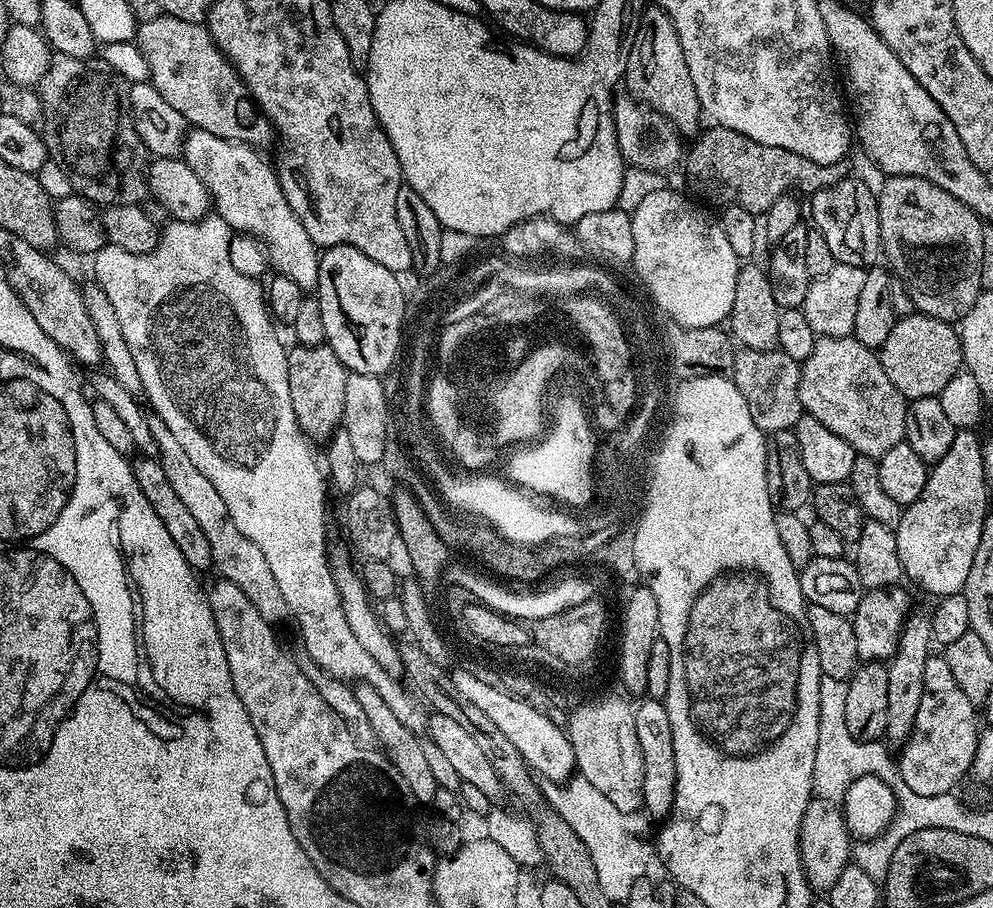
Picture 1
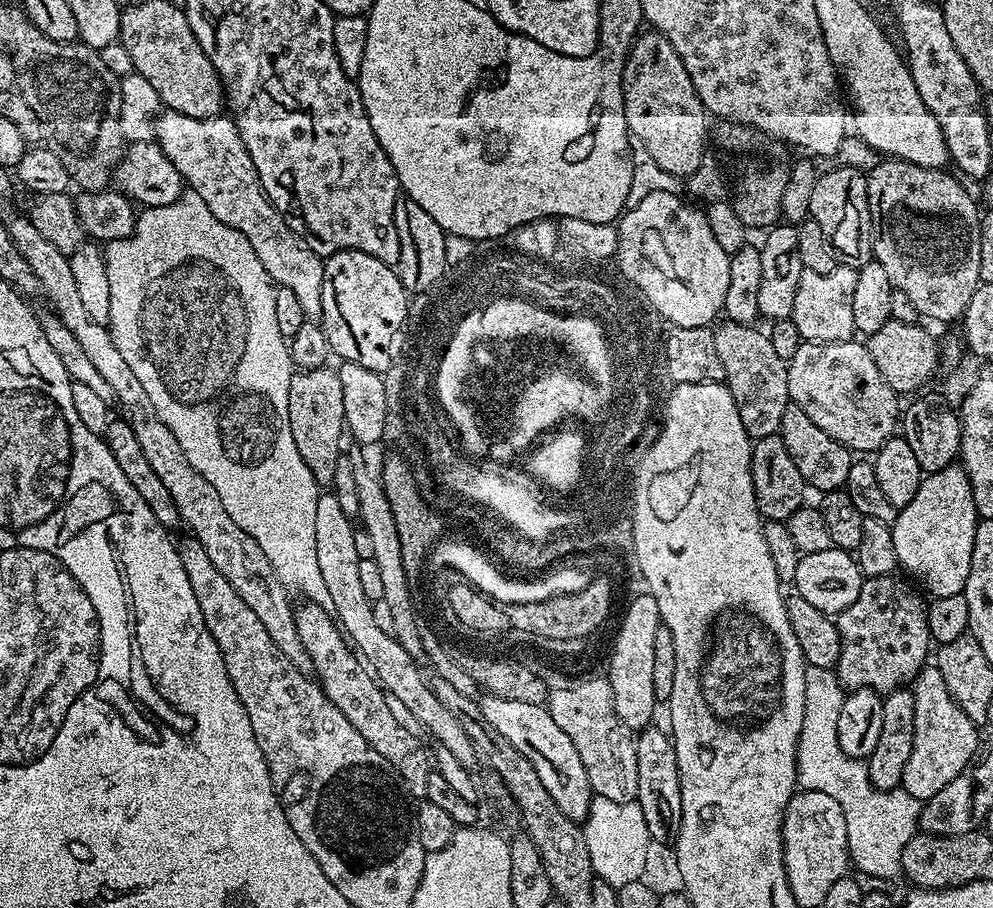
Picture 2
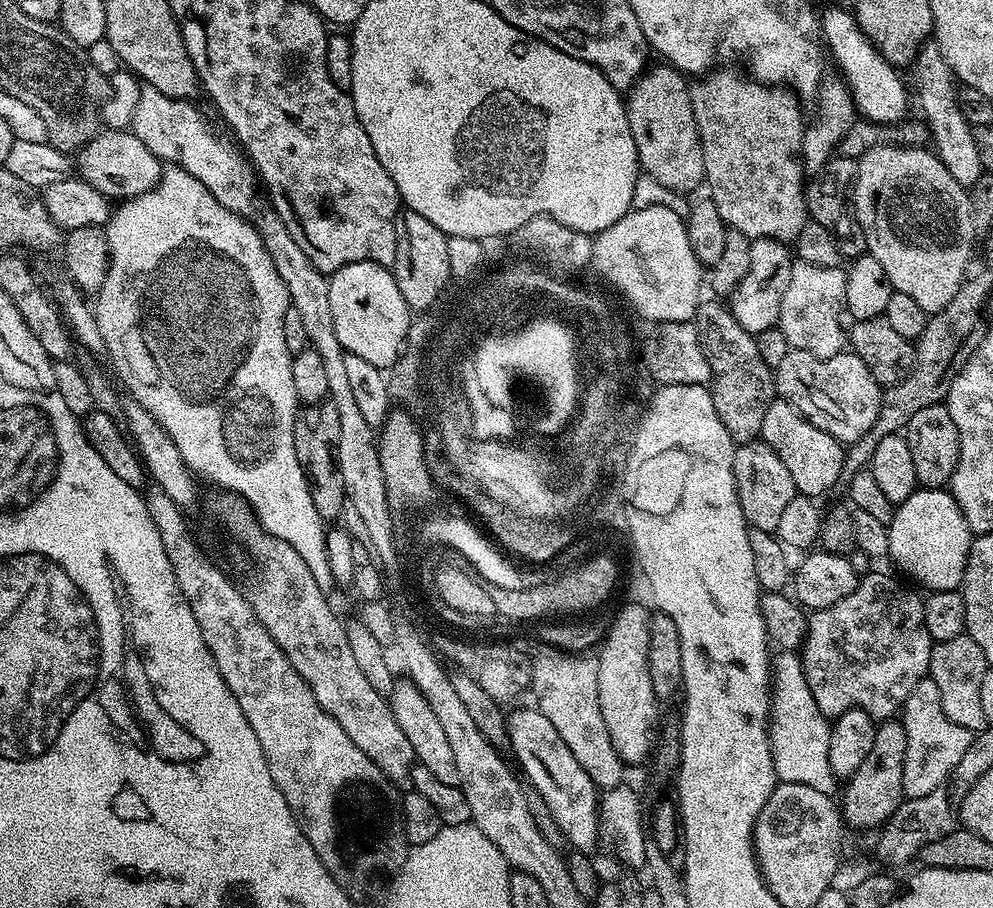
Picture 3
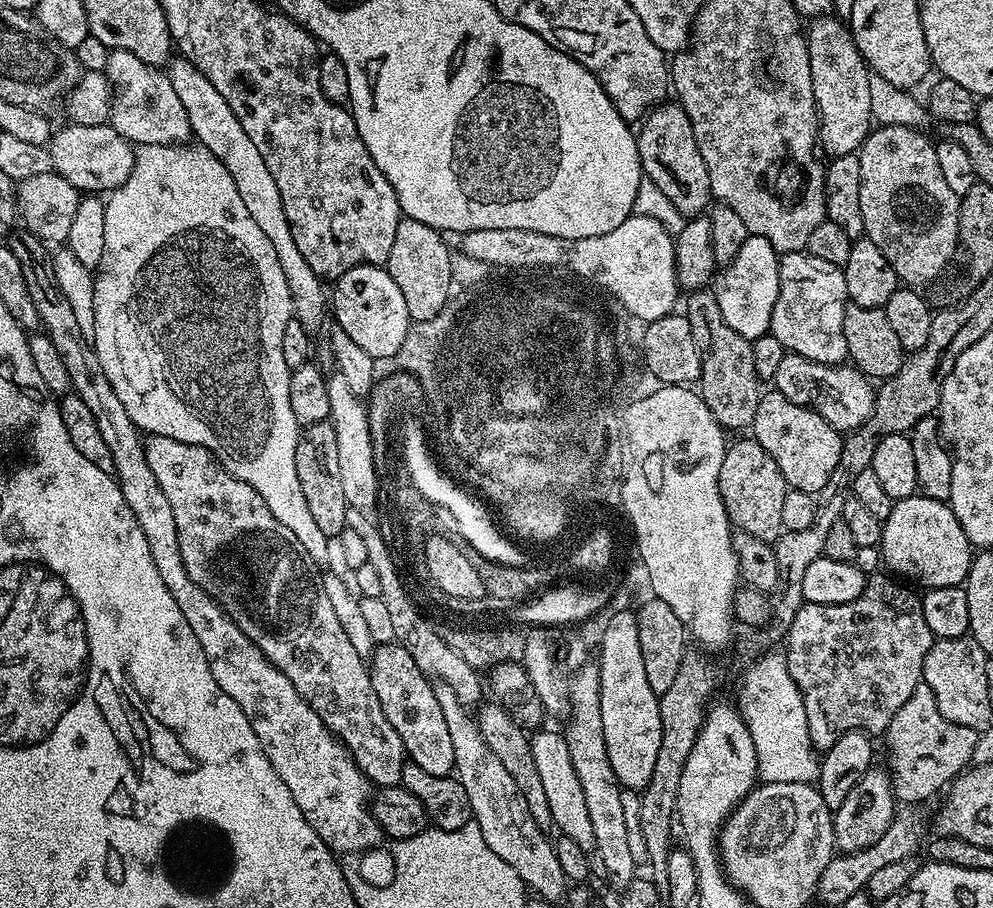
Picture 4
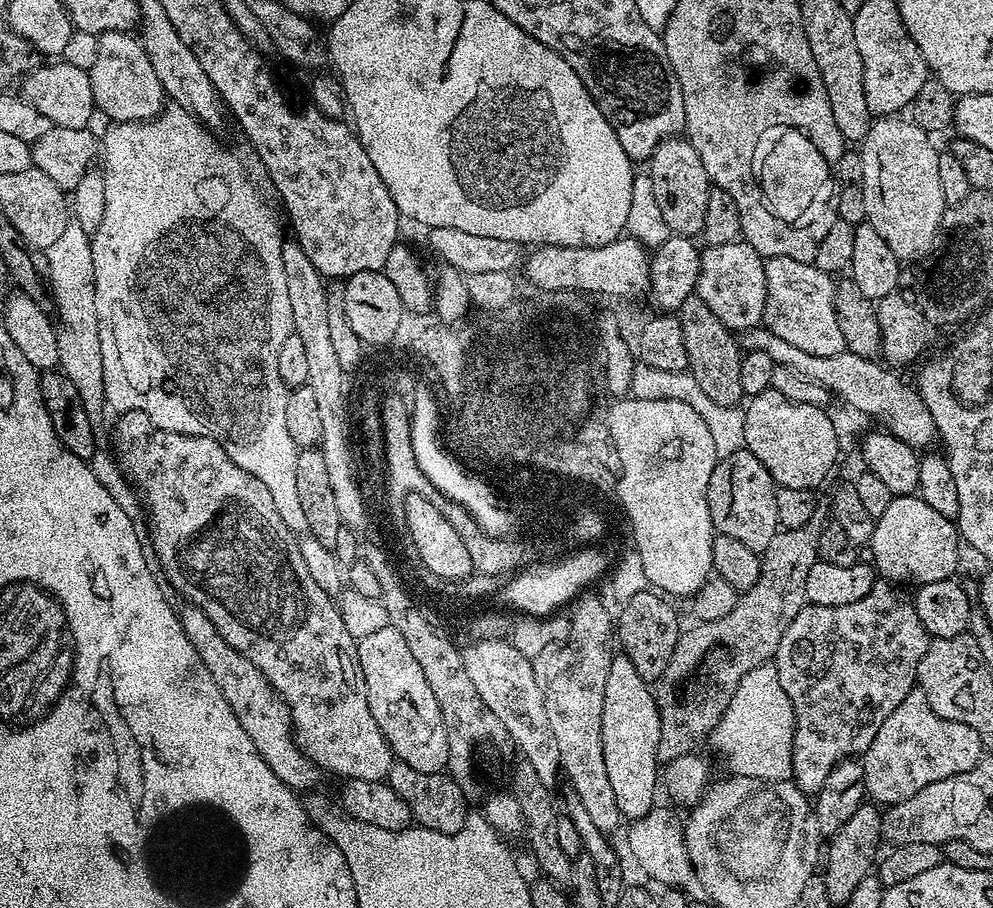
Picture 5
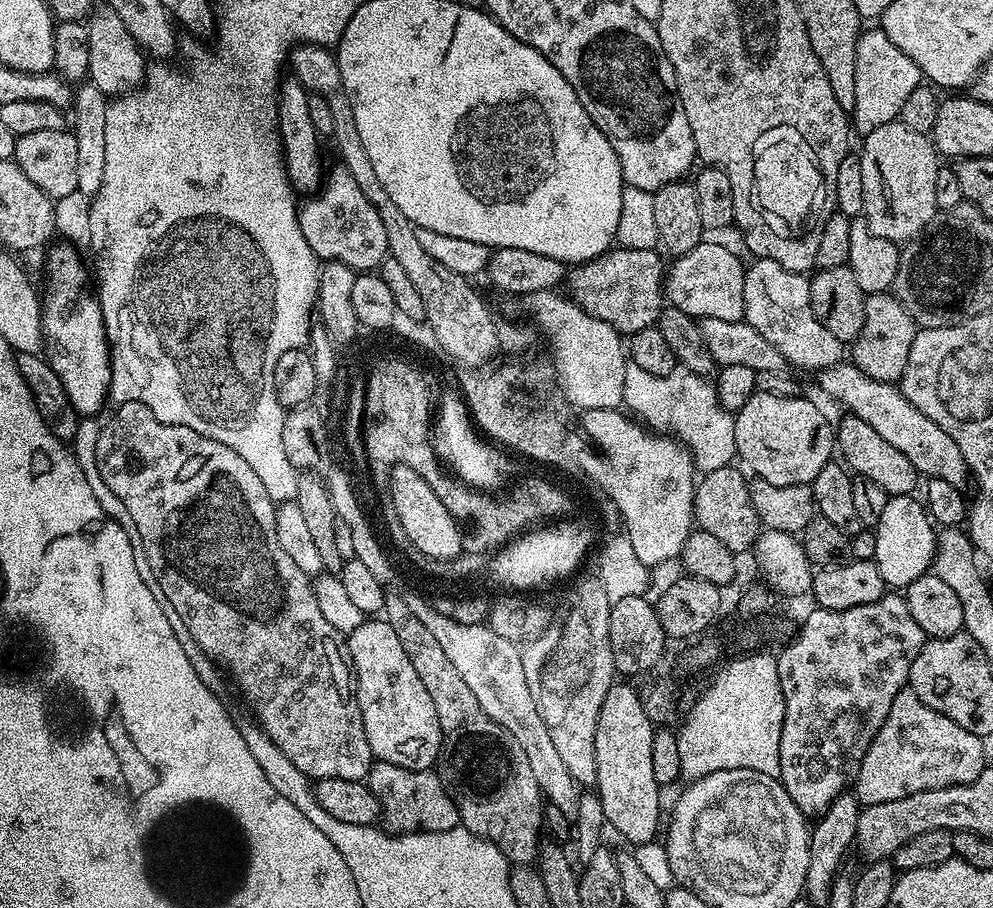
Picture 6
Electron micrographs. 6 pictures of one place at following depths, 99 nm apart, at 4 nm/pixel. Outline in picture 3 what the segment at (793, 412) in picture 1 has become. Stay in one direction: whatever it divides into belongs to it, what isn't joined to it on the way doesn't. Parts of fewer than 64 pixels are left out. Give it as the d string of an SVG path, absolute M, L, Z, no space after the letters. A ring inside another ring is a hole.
M711 299L701 303L694 323L710 362L710 391L714 408L733 441L742 445L759 437L766 410L770 410L772 401L777 399L776 381L773 369L768 368L766 362L762 362L762 354L758 354L755 335L739 324L727 303Z

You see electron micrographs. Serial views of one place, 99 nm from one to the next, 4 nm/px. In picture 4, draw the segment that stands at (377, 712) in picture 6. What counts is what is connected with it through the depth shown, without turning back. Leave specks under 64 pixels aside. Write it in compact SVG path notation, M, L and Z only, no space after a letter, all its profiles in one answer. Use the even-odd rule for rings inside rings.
M395 642L375 649L370 657L370 671L374 694L378 694L378 702L382 702L382 714L386 714L390 726L398 730L407 759L422 766L426 774L449 775L456 767L454 742L450 742L450 730L446 730L446 718L442 718L442 706L438 706L433 681L425 676L408 651Z

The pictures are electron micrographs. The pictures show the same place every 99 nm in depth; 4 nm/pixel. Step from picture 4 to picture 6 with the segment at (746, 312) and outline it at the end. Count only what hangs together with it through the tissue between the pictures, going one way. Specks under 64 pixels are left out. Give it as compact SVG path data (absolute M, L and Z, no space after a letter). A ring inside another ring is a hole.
M702 242L671 261L670 279L666 284L667 303L696 317L697 321L706 318L722 318L722 322L744 320L745 261L740 261L724 244L708 243Z

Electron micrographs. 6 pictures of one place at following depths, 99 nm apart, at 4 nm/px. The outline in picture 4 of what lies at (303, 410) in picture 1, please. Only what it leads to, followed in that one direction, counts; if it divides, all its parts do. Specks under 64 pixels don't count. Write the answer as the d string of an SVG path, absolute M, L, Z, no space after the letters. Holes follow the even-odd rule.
M319 420L305 424L300 429L298 446L294 450L294 466L298 470L298 482L302 482L302 494L306 498L306 507L314 517L322 534L330 538L339 537L347 525L346 494L342 494L342 477L338 474L338 434L328 420Z

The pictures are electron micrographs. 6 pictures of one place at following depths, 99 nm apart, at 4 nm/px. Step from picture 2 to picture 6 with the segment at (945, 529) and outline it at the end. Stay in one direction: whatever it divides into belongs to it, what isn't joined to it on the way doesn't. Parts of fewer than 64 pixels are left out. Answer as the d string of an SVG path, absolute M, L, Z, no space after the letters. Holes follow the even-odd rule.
M915 495L889 496L886 510L882 510L882 518L878 518L874 531L874 556L878 574L882 574L889 589L907 589L910 582L929 575L936 558L938 532L927 507Z

